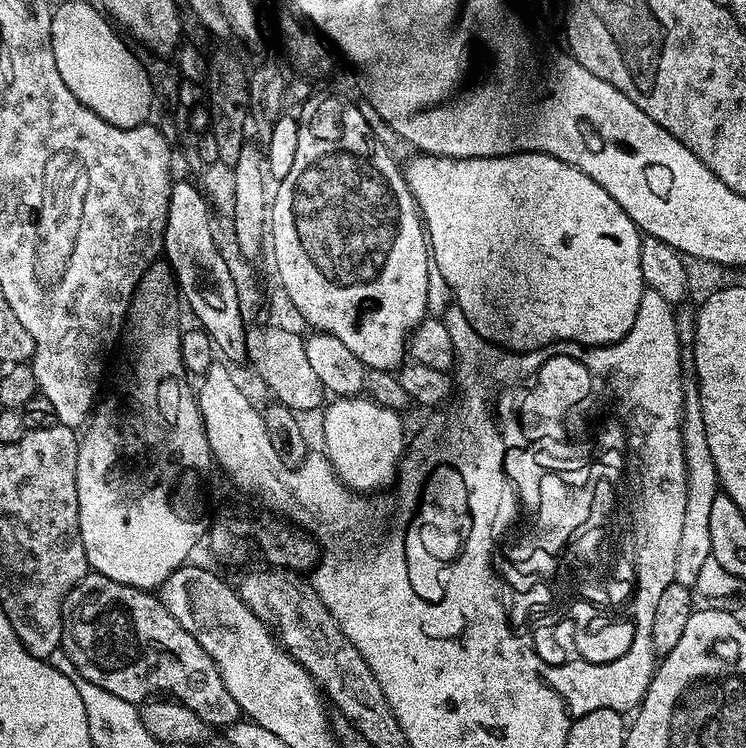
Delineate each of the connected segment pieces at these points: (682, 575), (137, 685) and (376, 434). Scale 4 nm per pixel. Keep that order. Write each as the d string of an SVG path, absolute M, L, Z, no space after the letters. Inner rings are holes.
M688 382L684 385L684 425L682 442L686 458L686 515L682 525L682 538L678 545L678 559L674 562L675 583L695 589L695 582L706 558L712 556L710 542L710 506L714 503L717 492L721 491L720 479L716 477L714 457L710 455L710 442L706 442L706 422L702 422L700 405L700 385Z
M89 571L87 576L82 577L73 586L64 599L64 605L62 606L62 642L60 643L60 647L68 655L70 662L74 662L74 666L78 670L78 674L82 674L82 678L94 682L94 686L102 686L102 690L110 690L110 694L118 694L118 698L122 698L131 704L140 706L149 698L156 698L163 694L173 701L186 705L190 711L196 714L198 718L202 718L205 724L213 729L227 729L235 724L237 720L241 719L242 713L238 702L234 702L234 698L230 698L230 690L226 690L226 686L222 682L222 674L218 670L216 663L210 658L210 654L206 654L206 650L202 650L202 646L198 646L198 642L194 642L194 638L189 632L182 630L182 626L176 621L174 614L170 614L163 602L153 595L151 591L131 588L120 582L114 582L102 574Z
M363 395L337 397L331 402L325 407L322 446L336 476L352 491L361 494L376 494L387 489L397 479L406 451L401 413L383 408Z

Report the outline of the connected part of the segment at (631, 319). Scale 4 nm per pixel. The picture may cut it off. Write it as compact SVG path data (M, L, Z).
M519 152L513 156L493 156L491 160L454 160L445 156L413 155L413 160L403 165L404 181L408 184L416 207L424 221L424 231L428 237L430 260L440 271L446 287L452 291L455 307L466 314L470 326L484 340L506 348L510 352L539 352L553 346L603 346L617 344L632 329L638 318L638 310L644 301L646 285L642 278L642 254L640 242L642 233L636 223L594 182L586 178L582 170L541 152Z

